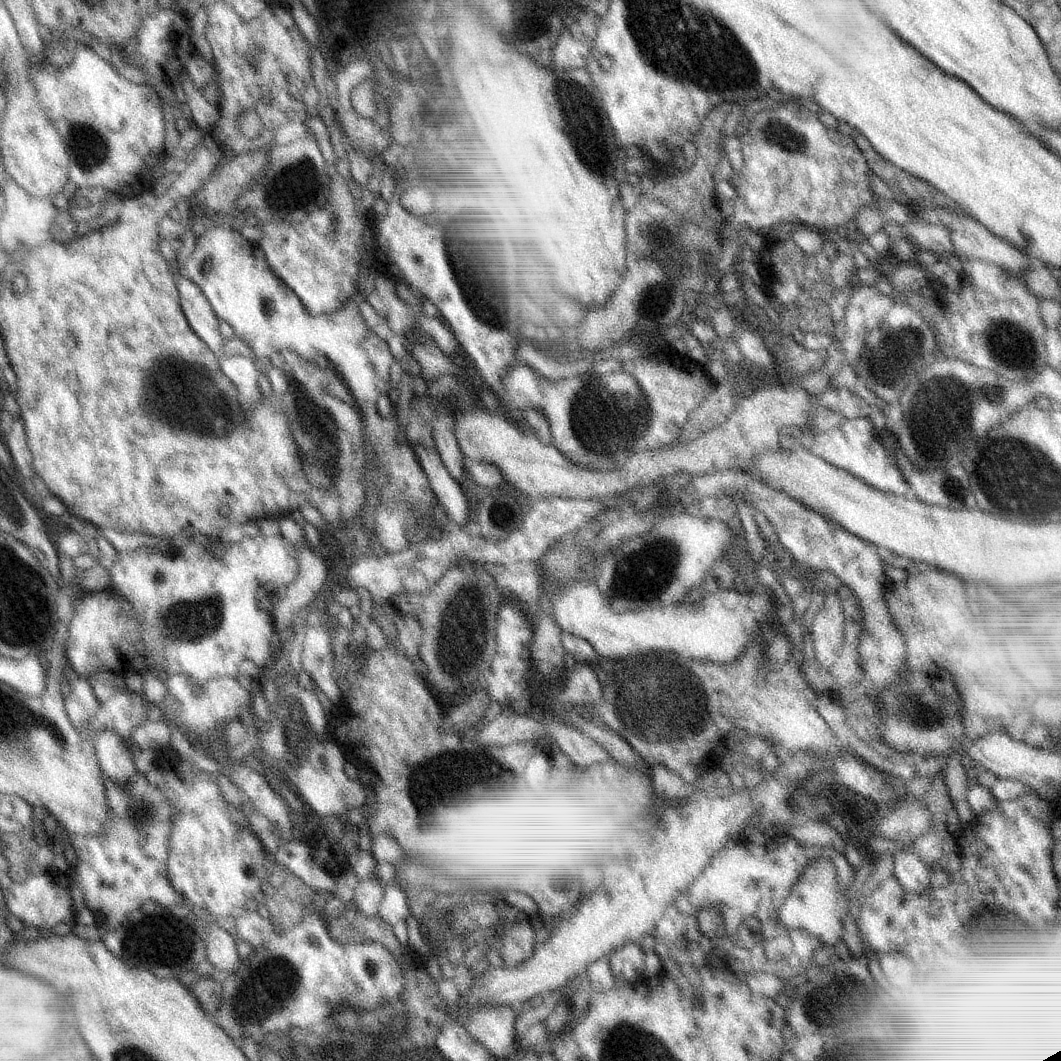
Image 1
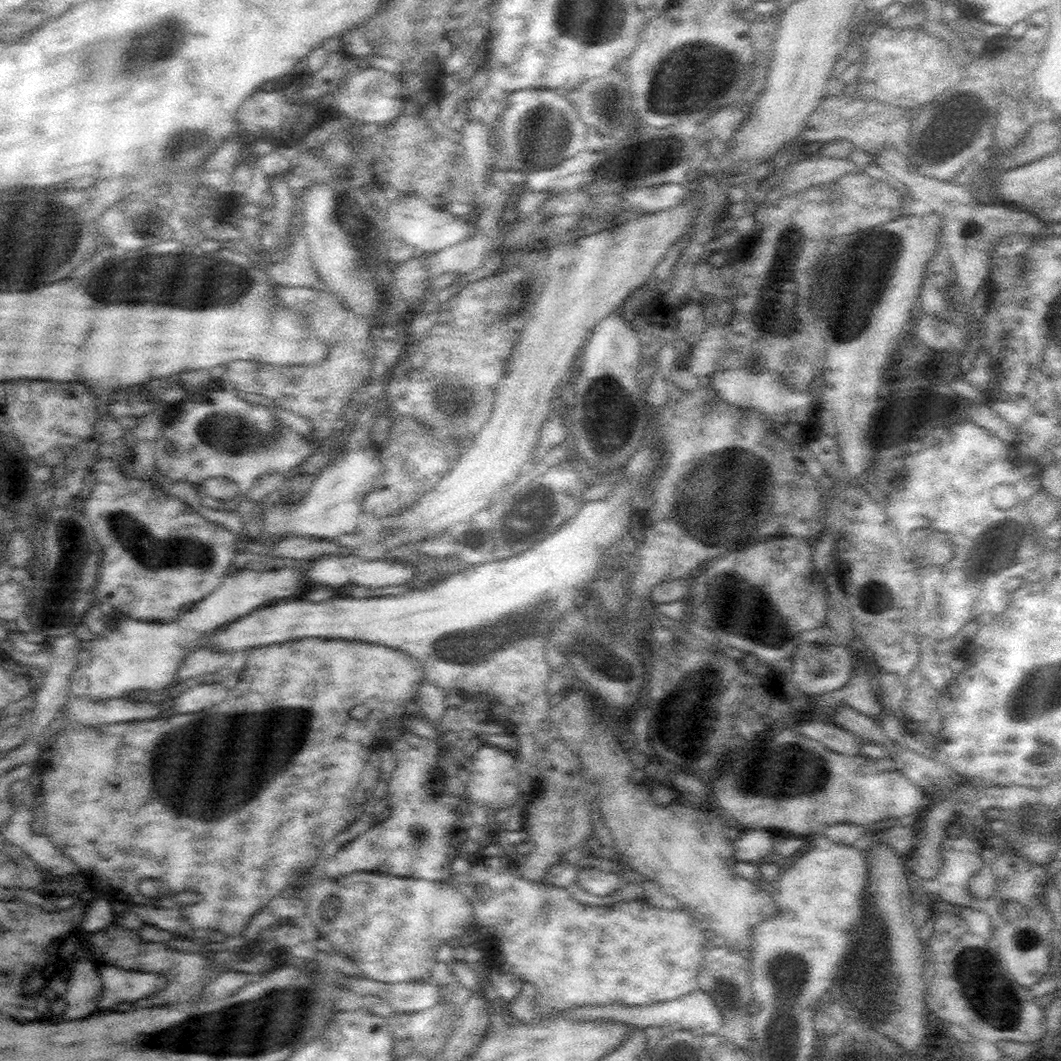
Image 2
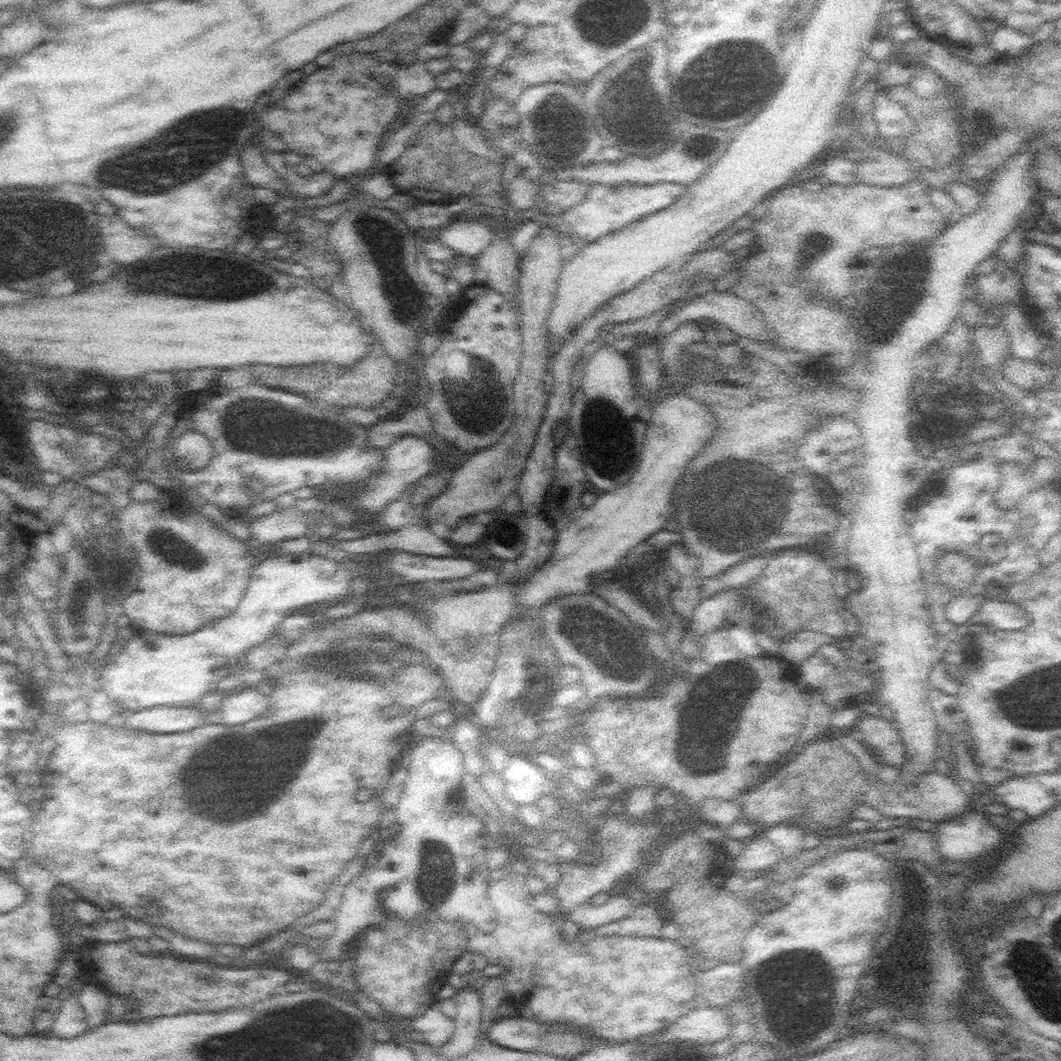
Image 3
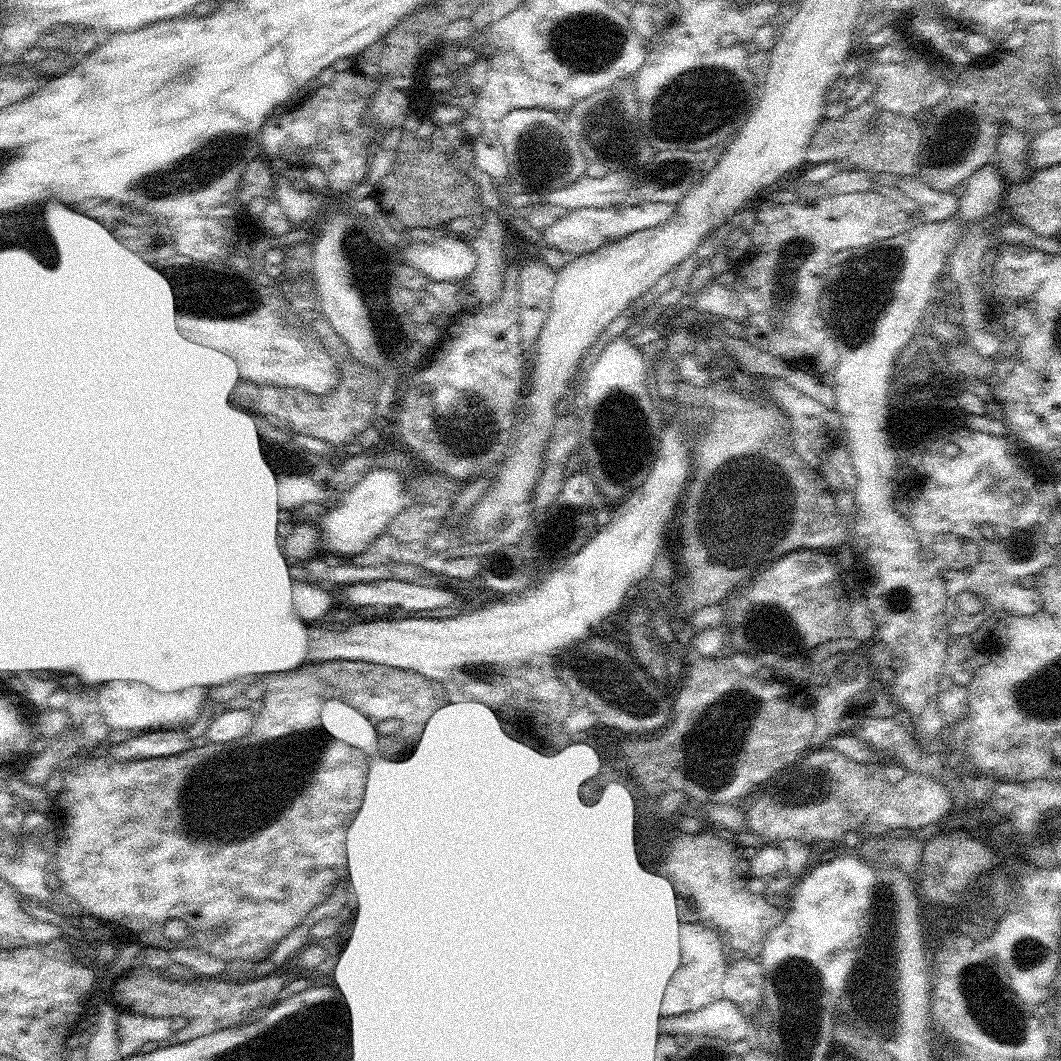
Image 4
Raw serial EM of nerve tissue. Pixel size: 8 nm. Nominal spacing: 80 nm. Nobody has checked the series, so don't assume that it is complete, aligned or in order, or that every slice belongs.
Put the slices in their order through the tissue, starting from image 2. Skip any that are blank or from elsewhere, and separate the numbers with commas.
2, 4, 3, 1

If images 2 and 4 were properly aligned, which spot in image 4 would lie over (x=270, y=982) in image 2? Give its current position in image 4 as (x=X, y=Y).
(x=293, y=1008)

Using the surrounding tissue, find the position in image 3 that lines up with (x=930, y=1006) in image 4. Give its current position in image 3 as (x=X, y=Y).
(x=976, y=981)

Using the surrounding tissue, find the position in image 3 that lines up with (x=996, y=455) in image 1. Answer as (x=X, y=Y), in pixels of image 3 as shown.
(x=702, y=87)

